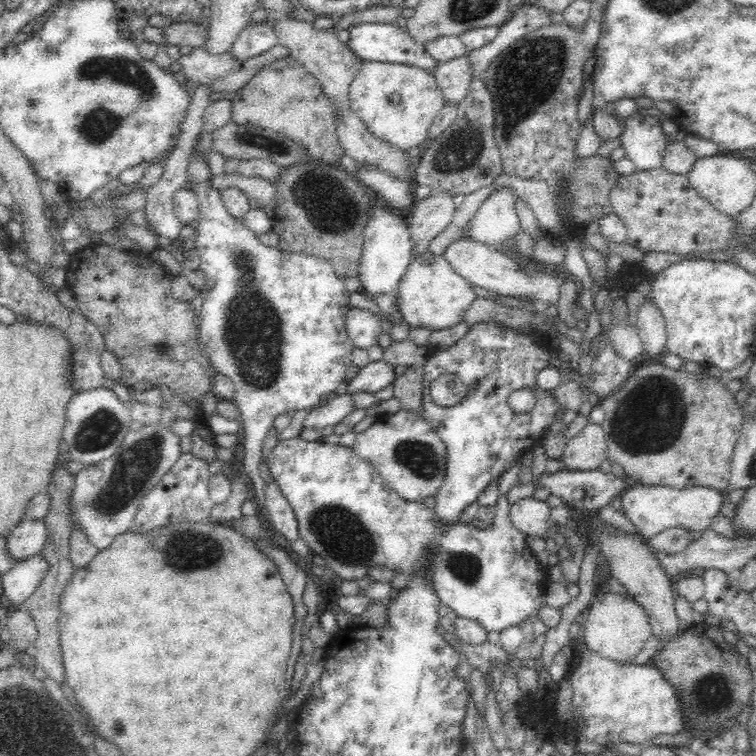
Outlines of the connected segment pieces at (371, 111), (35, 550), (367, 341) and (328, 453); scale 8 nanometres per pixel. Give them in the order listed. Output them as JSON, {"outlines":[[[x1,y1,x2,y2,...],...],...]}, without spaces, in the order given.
{"outlines":[[[363,61,349,86,350,108,362,120,367,129,382,141,394,147,408,151,420,145,425,145,428,131,435,116,442,110,445,98,438,88,431,71,407,64,383,63,378,61]],[[23,519,16,528,5,536,8,554,16,561,40,553,47,539,46,524,43,520]],[[352,307,348,312,346,328,356,347,368,348,377,342,377,336,381,333,380,316]],[[300,436,293,437,288,440,280,441,271,451,268,458,269,470,272,474,272,478,276,481,278,487,282,491,282,494,291,507,294,509,294,514,298,522,299,536,306,541,309,551,315,555,321,556,326,561,326,570,333,574,337,582,343,582,344,580,361,580,368,574,370,567,386,567,392,569,394,572,400,571,410,576,414,571,425,569,428,567,430,571,430,581,436,589,436,595,440,603,449,606,452,610,452,615,462,616,476,620,480,626,486,629,486,632,502,632,504,628,510,628,510,626,516,626,524,622,526,618,532,618,535,620,538,616,538,611,544,604,544,590,549,583,548,573,546,571,547,564,541,567,538,565,536,557,532,554,530,547,527,543,526,535,522,534,516,529,509,518,509,510,511,507,510,502,506,494,500,494,500,498,495,504,495,519,491,523,490,529,477,529,475,523,462,524,460,522,452,525,444,525,440,521,436,521,434,517,434,511,432,508,428,508,423,501,410,502,404,500,394,489,388,486,388,483,378,474,378,471,361,456,358,456,352,448,337,444,324,443,320,441,306,441]]]}

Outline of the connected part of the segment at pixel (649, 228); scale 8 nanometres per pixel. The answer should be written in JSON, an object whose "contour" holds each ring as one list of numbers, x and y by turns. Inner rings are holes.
{"contour":[[664,167,649,171,635,169,631,174,621,174,617,183,609,194,613,212,616,213,626,225,627,237,625,242,644,251,656,253,675,253,688,255,692,253,716,253,728,248,730,240,736,234,734,216,722,214,704,200,691,186,686,175,676,175,668,172]]}

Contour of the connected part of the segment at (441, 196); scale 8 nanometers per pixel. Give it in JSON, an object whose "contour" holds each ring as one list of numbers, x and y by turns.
{"contour":[[440,191,437,195,425,197,416,202,416,205,410,210,412,213,411,218,407,220,410,237,414,240,414,256,412,256,412,260,427,253,433,238,436,238,450,224,452,215,457,209,458,200,458,197,453,196,449,192]]}

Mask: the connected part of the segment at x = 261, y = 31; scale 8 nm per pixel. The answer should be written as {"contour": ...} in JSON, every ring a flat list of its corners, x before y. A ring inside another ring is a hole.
{"contour":[[264,22,247,24,238,34,238,39,231,46,230,51,234,59,243,61,253,56,261,55,279,44,278,36,269,25]]}

